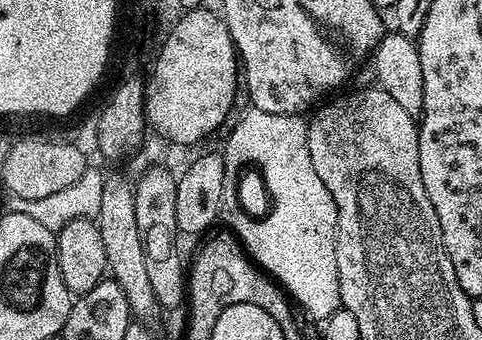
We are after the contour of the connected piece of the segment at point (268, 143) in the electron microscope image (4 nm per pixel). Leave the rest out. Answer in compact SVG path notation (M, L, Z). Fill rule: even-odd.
M255 107L245 108L242 113L227 134L228 142L222 148L226 183L222 183L219 220L229 225L225 226L235 234L248 256L283 286L299 308L301 305L314 320L324 323L341 308L336 258L336 204L330 191L326 191L326 183L318 179L314 163L310 163L308 122L294 113L274 115ZM238 161L258 161L264 167L266 181L270 181L270 191L274 191L280 203L294 201L294 205L304 205L302 223L250 221L246 215L238 213L232 179L232 173L238 173Z

